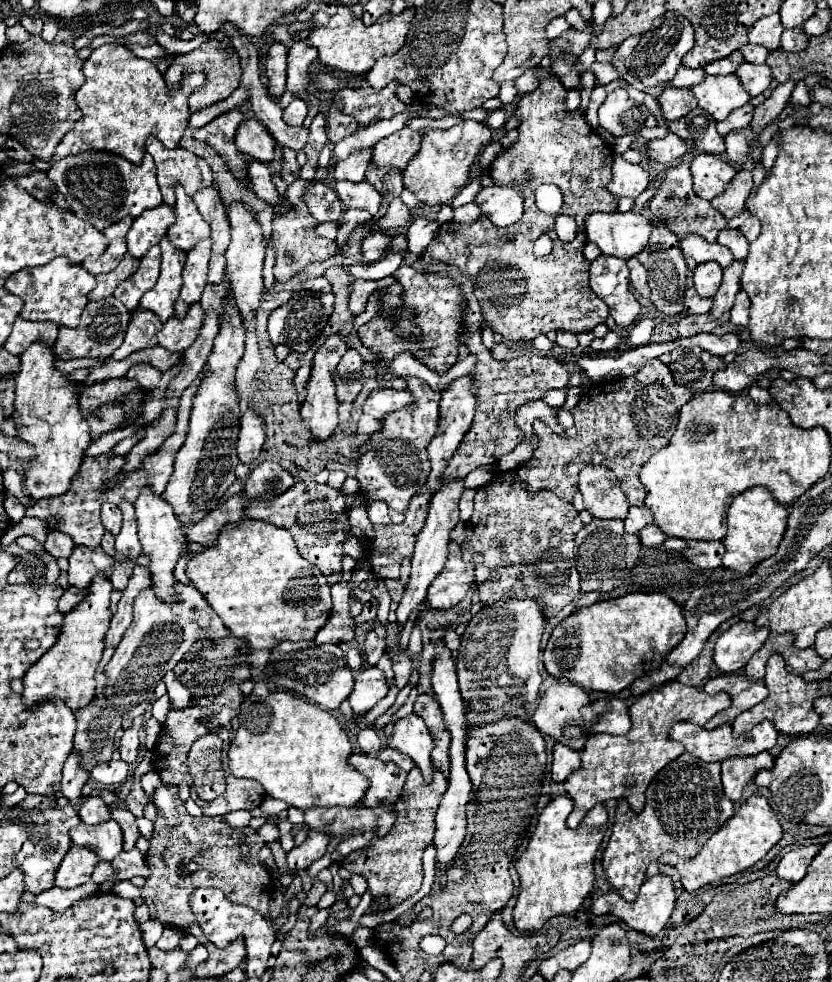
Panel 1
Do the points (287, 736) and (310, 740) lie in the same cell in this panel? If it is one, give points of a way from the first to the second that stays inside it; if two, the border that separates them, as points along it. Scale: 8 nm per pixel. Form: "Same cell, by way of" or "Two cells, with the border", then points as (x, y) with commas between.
Same cell, by way of (298, 739)

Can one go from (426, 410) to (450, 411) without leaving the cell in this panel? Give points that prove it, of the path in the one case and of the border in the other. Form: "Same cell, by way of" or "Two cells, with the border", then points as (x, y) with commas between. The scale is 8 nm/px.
Two cells, with the border (424, 486), (428, 472), (430, 472), (427, 447), (435, 438), (435, 435), (438, 434), (441, 420), (440, 402), (442, 392)

